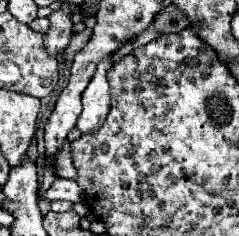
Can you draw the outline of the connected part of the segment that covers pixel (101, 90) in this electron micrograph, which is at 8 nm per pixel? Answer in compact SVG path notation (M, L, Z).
M110 57L100 61L100 65L96 65L96 73L82 95L84 109L82 109L78 123L76 123L76 127L82 133L88 133L92 129L100 129L100 125L104 123L106 113L110 109L110 85L106 81L108 67L112 67Z

